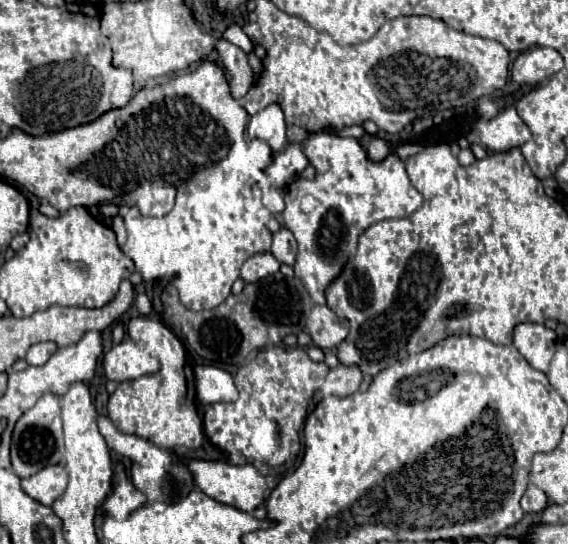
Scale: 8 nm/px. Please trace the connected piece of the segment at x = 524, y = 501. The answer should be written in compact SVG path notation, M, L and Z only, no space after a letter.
M529 484L527 492L521 498L521 508L525 512L543 512L545 506L547 506L547 496L535 484Z

